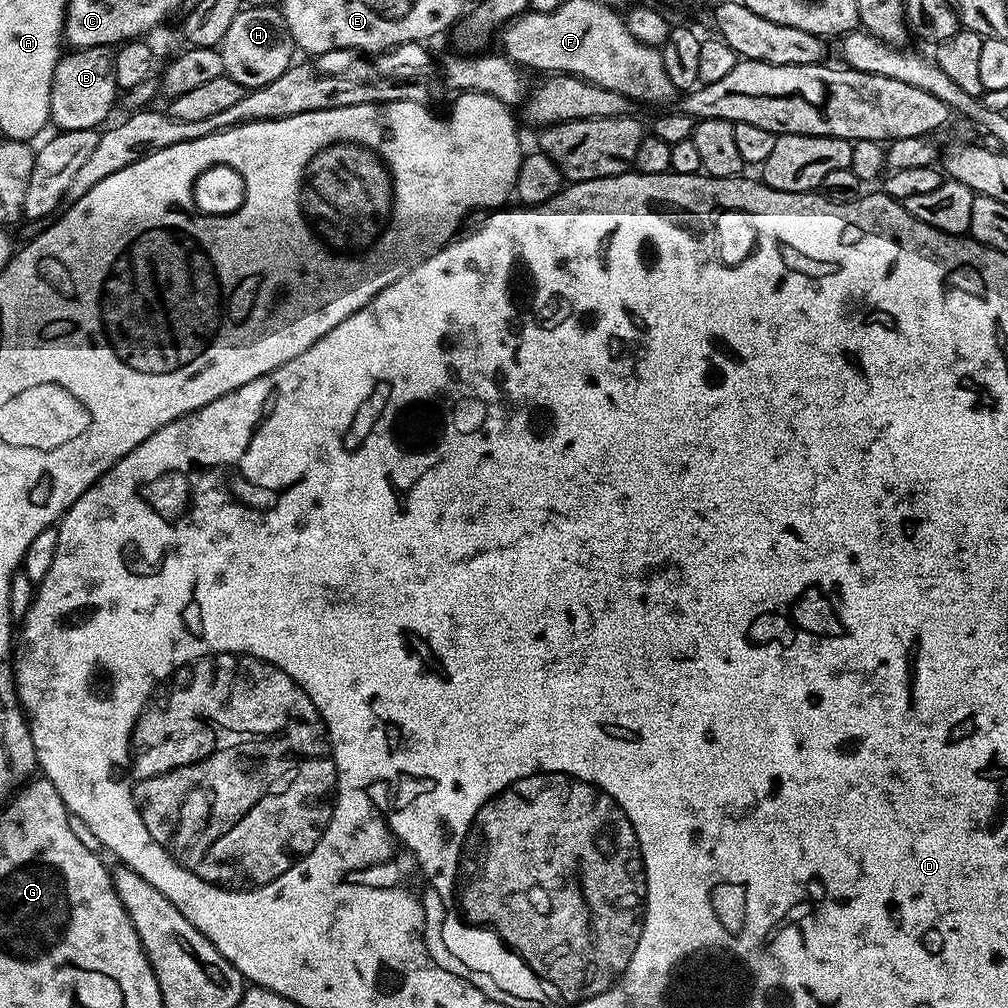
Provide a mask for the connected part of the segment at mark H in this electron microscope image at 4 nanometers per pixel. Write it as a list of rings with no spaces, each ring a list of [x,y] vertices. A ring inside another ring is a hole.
[[[256,4],[253,8],[245,6],[238,14],[234,14],[234,22],[230,22],[229,28],[226,29],[226,38],[222,38],[218,47],[224,63],[224,75],[234,78],[234,82],[238,82],[245,90],[261,88],[274,82],[274,78],[286,74],[286,70],[294,63],[292,35],[284,21],[283,11],[279,7],[271,8],[268,4]]]

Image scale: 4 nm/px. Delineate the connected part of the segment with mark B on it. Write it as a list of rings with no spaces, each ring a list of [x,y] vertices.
[[[111,47],[78,48],[68,50],[60,57],[50,86],[50,120],[62,132],[70,130],[99,129],[116,104],[116,79],[114,78],[115,51]]]

